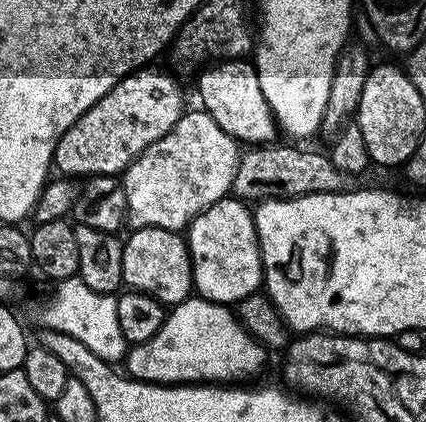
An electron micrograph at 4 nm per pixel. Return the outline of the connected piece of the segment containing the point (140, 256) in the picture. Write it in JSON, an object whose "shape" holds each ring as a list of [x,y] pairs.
{"shape":[[[145,227],[128,232],[123,241],[121,271],[123,284],[136,293],[147,293],[165,307],[174,307],[192,296],[195,280],[191,256],[182,232],[161,227]]]}

